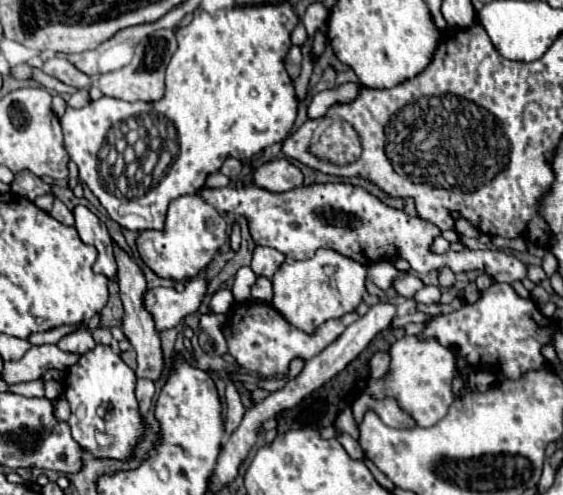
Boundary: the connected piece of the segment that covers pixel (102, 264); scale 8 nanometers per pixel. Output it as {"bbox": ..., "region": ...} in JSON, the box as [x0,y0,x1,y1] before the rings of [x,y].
{"bbox":[73,205,117,279],"region":[[[77,205],[73,209],[73,215],[75,215],[75,229],[77,229],[79,237],[83,239],[83,243],[93,245],[99,253],[95,271],[101,271],[103,275],[113,279],[117,273],[117,267],[115,267],[115,259],[113,259],[113,241],[111,241],[111,235],[107,233],[107,227],[99,221],[99,217],[95,213],[91,213],[83,205]]]}

